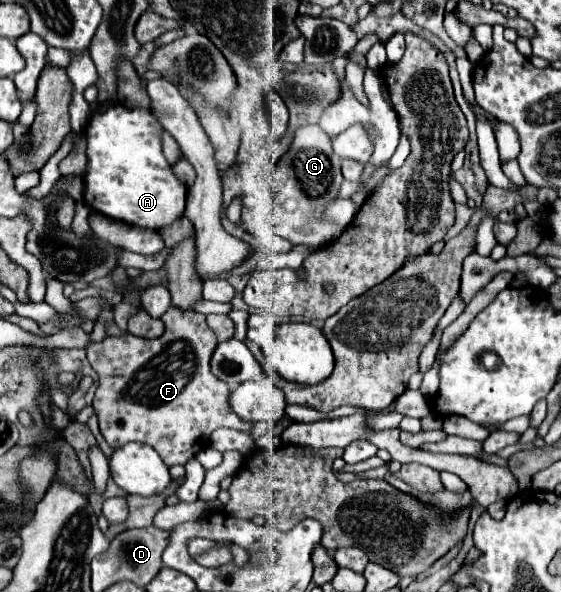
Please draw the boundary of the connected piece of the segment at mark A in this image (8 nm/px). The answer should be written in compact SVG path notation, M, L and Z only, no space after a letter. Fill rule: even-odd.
M114 103L104 111L96 111L96 115L90 117L90 123L84 129L88 143L88 163L84 171L84 203L110 219L154 231L168 227L176 219L180 219L186 207L186 185L174 175L170 163L162 153L162 133L164 129L148 109L122 107L120 103Z

